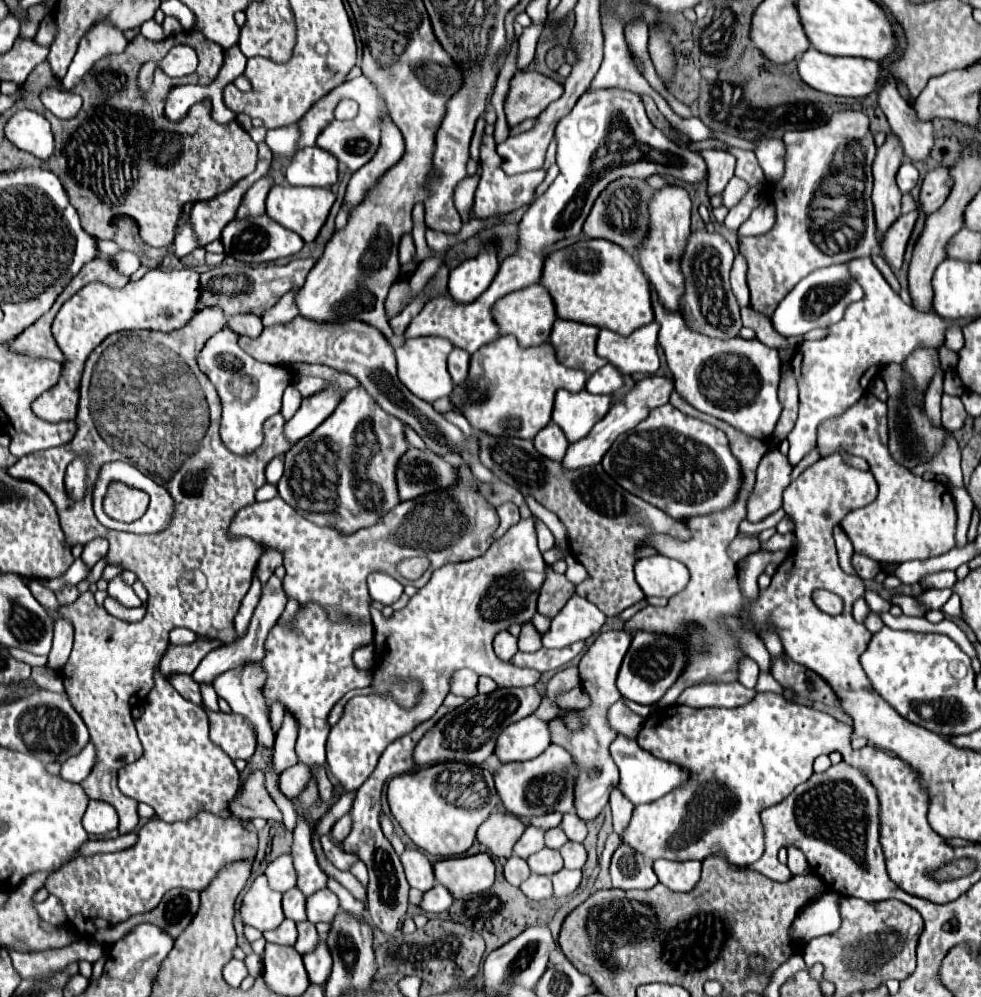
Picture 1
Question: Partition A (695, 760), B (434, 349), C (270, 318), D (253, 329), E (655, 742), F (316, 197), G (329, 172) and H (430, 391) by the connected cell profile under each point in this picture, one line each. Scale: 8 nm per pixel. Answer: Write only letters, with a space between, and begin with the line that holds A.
A E
B H
C
D
F
G

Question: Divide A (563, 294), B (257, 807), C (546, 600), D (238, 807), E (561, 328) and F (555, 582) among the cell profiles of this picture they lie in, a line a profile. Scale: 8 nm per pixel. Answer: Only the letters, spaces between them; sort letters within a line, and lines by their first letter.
A
B D
C F
E

